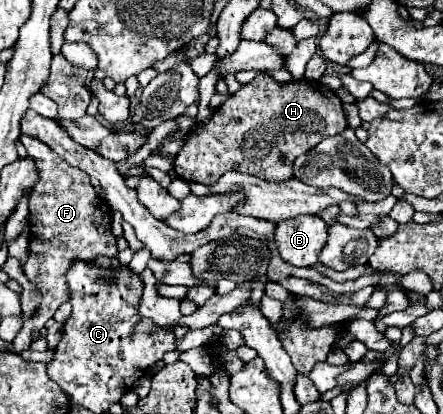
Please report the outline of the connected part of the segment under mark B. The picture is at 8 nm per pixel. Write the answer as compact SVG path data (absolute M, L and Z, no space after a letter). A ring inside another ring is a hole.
M295 216L275 228L277 250L291 266L313 266L325 240L327 224L319 216Z

